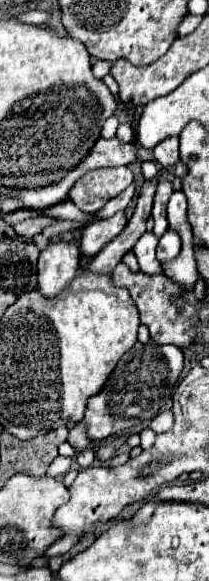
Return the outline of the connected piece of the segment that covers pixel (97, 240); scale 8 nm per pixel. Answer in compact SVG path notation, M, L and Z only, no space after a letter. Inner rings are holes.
M118 212L112 218L104 218L104 220L94 220L92 224L88 224L82 230L80 236L80 250L84 256L94 258L106 244L110 244L126 226L126 214Z

